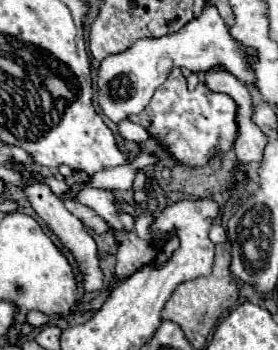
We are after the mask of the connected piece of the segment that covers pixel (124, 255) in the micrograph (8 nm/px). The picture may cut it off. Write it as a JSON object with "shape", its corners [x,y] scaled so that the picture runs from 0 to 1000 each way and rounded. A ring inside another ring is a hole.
{"shape":[[[403,657],[410,686],[424,691],[417,714],[417,794],[453,794],[482,771],[496,771],[511,754],[540,749],[561,731],[561,714],[532,703],[525,686],[496,680],[482,657]]]}

